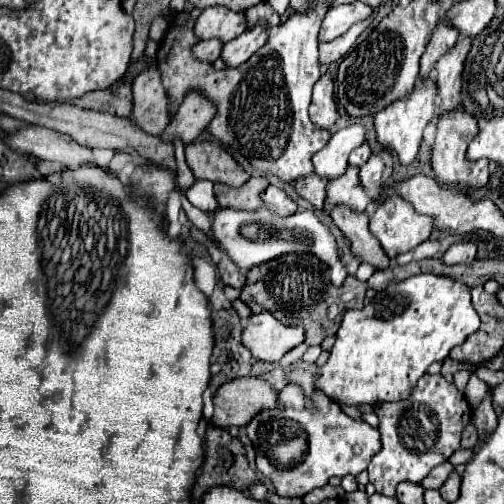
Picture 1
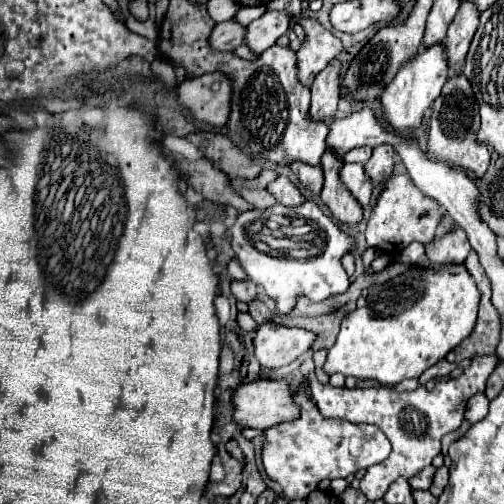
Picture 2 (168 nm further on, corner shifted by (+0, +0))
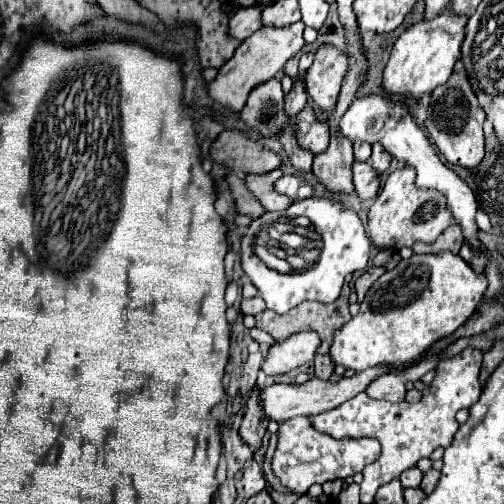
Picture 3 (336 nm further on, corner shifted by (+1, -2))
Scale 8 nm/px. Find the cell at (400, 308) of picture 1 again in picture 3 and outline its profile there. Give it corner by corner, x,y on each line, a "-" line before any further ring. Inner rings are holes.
414,254
374,282
360,312
334,334
330,356
356,372
378,364
394,364
400,372
420,360
436,340
458,330
472,316
486,288
484,272
474,272
458,254

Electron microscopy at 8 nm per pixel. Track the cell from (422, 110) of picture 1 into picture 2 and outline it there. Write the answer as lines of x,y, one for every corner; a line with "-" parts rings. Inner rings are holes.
435,44
427,50
421,50
415,60
403,64
395,76
395,80
385,88
381,94
381,106
383,106
383,116
387,124
393,130
415,130
423,122
425,110
431,108
431,104
439,98
443,84
447,82
449,66
443,54
443,46

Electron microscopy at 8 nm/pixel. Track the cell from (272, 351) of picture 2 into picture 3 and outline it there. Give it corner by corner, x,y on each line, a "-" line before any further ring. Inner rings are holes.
300,332
290,336
288,340
272,346
264,358
262,370
268,376
286,374
302,364
308,364
316,356
316,348
320,346
320,338
314,332

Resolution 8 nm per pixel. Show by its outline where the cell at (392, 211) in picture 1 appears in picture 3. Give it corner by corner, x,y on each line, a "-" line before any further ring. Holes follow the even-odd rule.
412,166
394,170
376,196
368,214
368,234
378,248
398,250
414,242
434,242
450,226
452,214
446,208
446,196
438,190
418,190
414,178

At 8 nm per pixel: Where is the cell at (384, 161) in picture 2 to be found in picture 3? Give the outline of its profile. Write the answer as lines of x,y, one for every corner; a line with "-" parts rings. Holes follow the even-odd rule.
372,144
372,156
370,156
368,162
370,162
370,166
372,166
378,174
382,174
384,170
388,170
390,160
392,160
392,156
384,150
382,144

